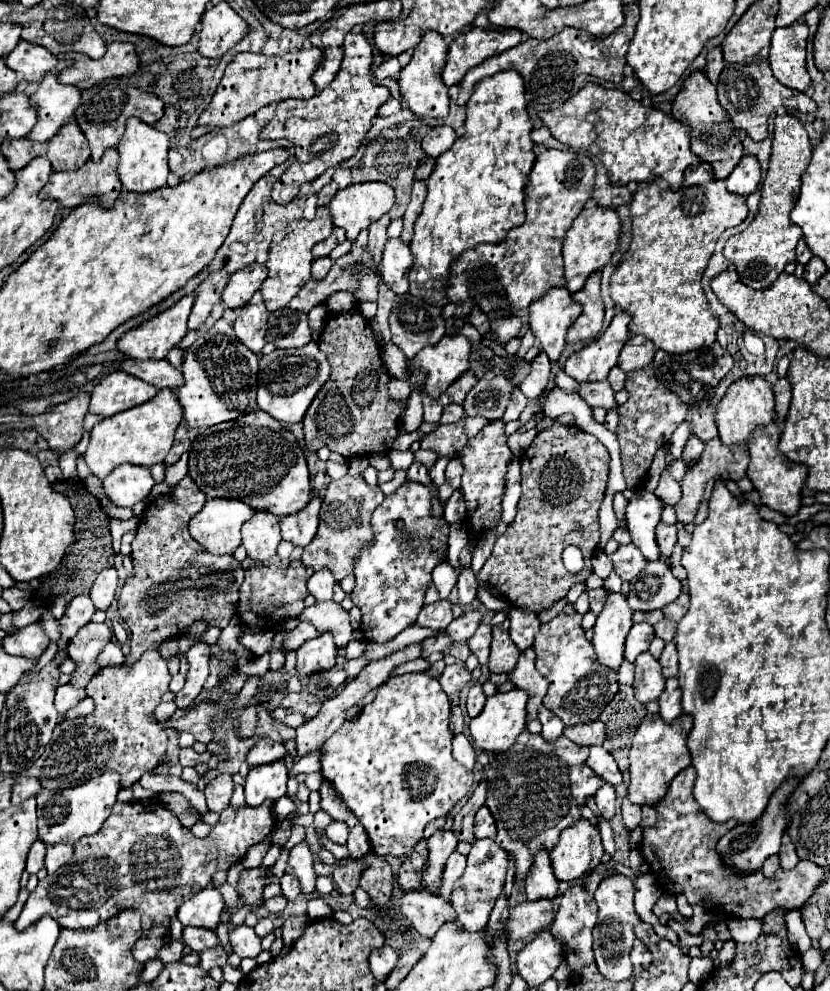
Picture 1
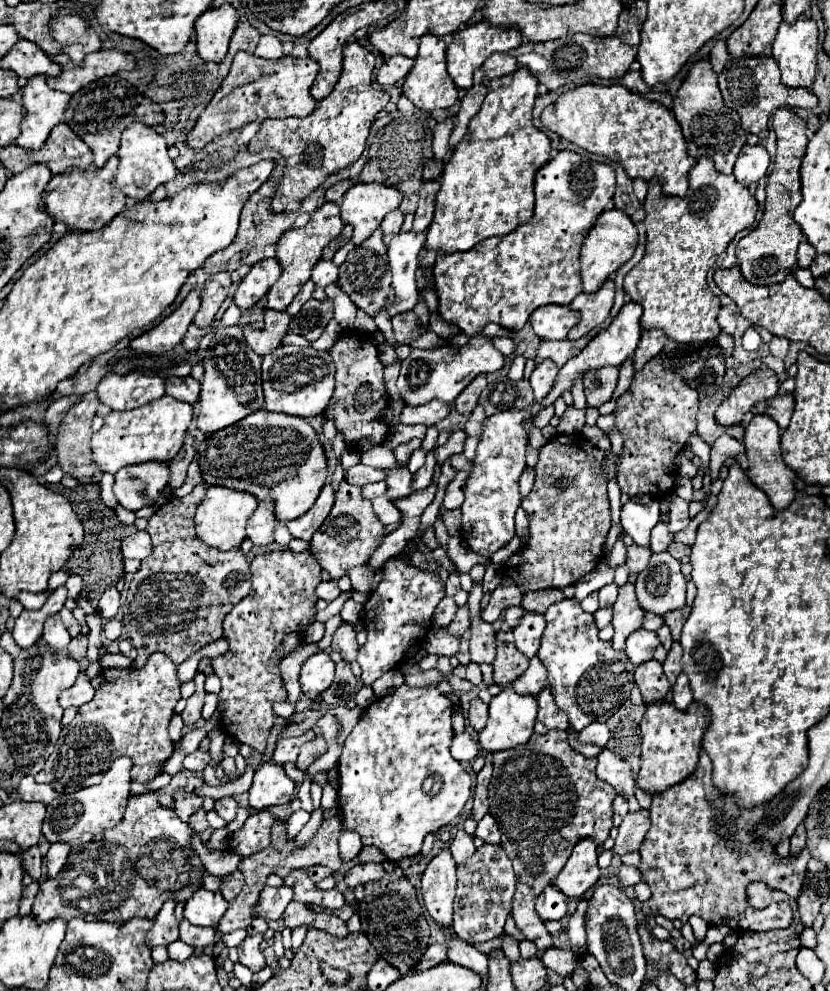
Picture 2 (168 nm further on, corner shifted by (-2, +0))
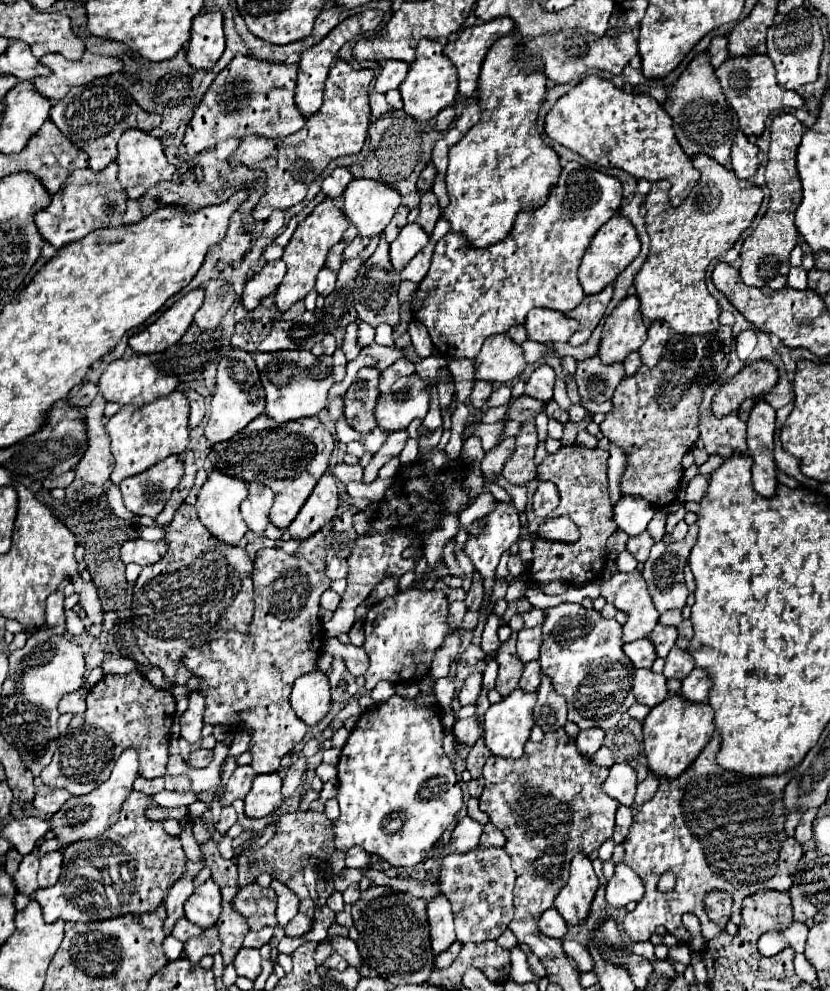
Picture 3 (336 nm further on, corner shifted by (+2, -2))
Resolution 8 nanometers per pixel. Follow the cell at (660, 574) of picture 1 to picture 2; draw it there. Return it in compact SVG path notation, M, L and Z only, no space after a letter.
M668 552L652 554L650 564L638 574L636 596L638 596L640 606L654 614L666 614L666 612L682 608L684 598L686 598L686 580L684 580L684 574L680 572L680 562L672 558Z

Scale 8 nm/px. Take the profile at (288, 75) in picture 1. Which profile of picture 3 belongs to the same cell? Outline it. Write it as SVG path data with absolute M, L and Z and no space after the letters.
M238 54L232 62L216 76L200 106L196 108L184 140L178 148L182 160L194 158L198 152L218 144L226 138L244 138L246 134L262 134L268 138L284 138L298 132L306 118L294 100L298 64L266 62Z

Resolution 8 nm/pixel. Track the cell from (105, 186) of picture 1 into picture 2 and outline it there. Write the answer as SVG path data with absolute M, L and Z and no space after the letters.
M112 156L108 164L102 170L78 170L72 168L70 172L64 172L60 176L54 176L48 184L48 190L44 192L44 206L48 216L54 222L64 222L66 228L92 232L102 226L106 226L114 216L124 212L126 208L126 196L116 186L116 168L118 168L118 156Z

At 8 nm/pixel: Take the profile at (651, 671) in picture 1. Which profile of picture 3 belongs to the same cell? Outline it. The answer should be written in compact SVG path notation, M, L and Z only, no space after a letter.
M646 668L636 670L632 690L636 694L636 700L640 704L650 706L650 708L656 706L656 704L660 704L668 696L666 678L662 674L654 674L652 670L646 670Z

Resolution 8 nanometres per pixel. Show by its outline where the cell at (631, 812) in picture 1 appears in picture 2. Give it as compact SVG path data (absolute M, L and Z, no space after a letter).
M604 750L598 756L598 766L596 766L596 776L604 782L608 782L612 788L616 788L616 794L620 794L628 804L630 804L630 812L640 810L640 804L634 796L634 776L632 776L632 768L626 760L614 756L610 750Z

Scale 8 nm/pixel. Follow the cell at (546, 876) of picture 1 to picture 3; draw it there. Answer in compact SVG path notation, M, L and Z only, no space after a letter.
M548 908L540 916L538 926L540 926L540 932L550 938L562 938L566 934L566 920L560 916L560 912L556 908Z

